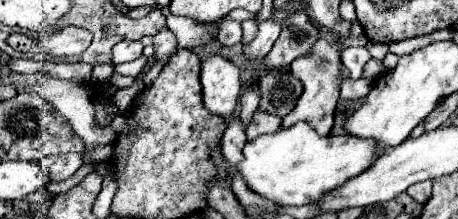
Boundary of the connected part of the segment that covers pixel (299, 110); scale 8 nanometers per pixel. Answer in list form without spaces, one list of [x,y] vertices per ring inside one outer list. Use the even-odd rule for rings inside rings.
[[[320,28],[322,32],[322,38],[316,42],[316,48],[312,48],[310,56],[308,58],[296,58],[292,64],[290,64],[290,72],[300,78],[300,82],[304,84],[304,92],[302,96],[298,98],[296,102],[296,108],[284,116],[282,120],[282,128],[290,128],[294,126],[296,122],[308,122],[320,136],[328,136],[330,128],[332,128],[332,122],[334,122],[334,110],[336,110],[336,104],[338,104],[338,80],[342,78],[340,76],[340,52],[334,44],[334,32],[328,32],[326,28]]]

